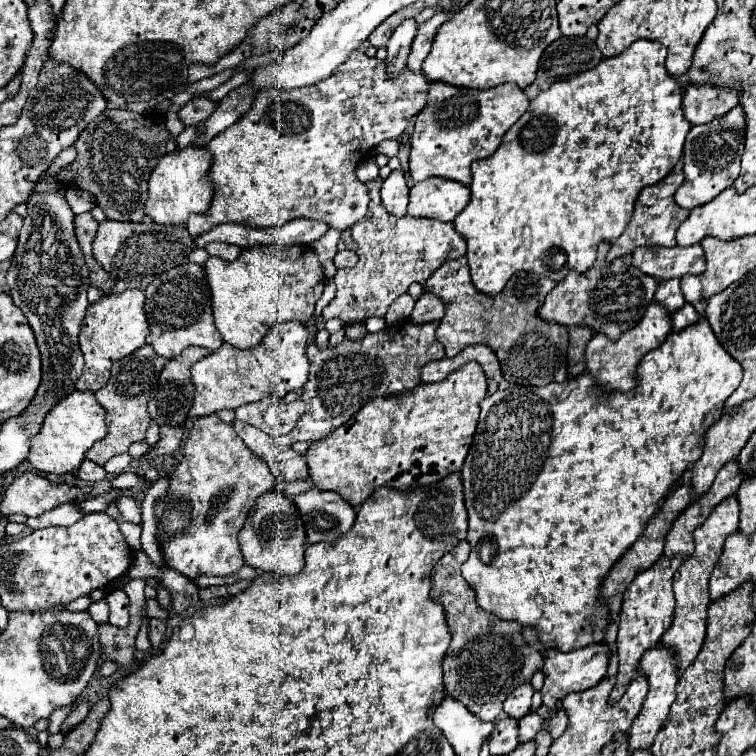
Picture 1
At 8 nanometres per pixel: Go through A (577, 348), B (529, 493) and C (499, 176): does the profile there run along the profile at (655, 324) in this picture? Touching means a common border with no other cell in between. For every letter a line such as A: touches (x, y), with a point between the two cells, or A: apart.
A: touches (585, 351)
B: touches (639, 364)
C: apart

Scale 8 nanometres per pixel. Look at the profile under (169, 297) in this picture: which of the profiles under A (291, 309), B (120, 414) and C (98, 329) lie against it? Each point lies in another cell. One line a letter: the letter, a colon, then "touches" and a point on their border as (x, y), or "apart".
A: touches (211, 304)
B: touches (156, 351)
C: touches (146, 316)

